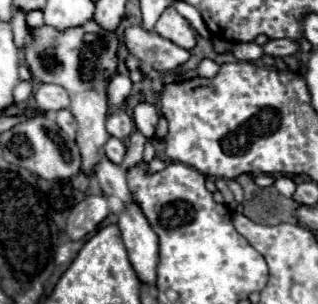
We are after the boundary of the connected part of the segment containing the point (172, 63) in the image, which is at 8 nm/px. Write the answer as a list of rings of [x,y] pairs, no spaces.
[[[126,27],[122,39],[134,57],[158,71],[174,71],[190,59],[186,49],[158,37],[154,31],[146,31],[144,27]]]

